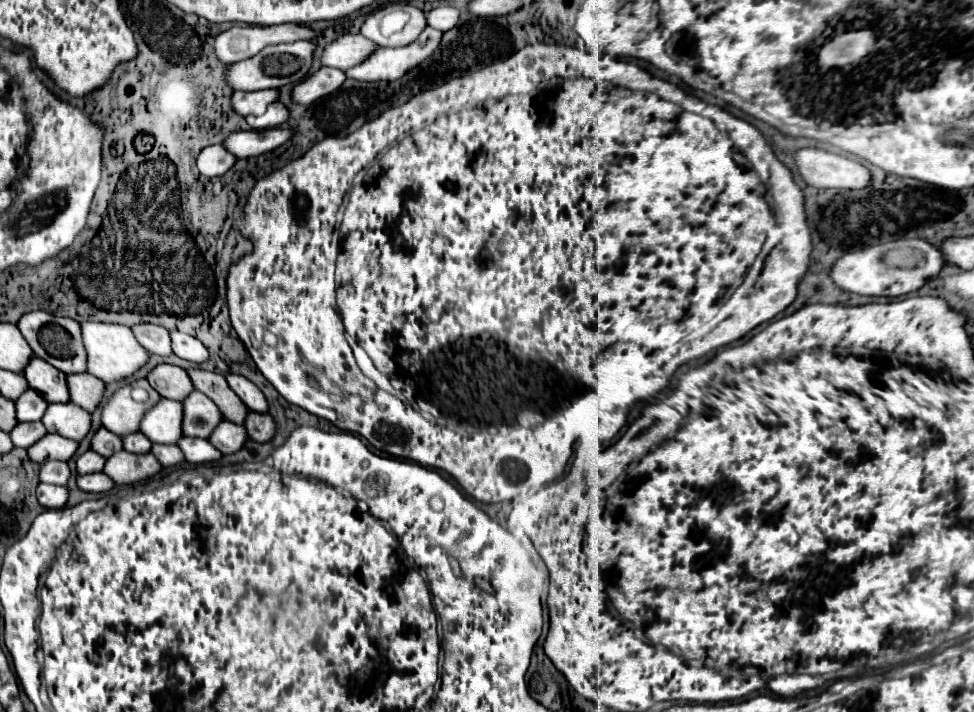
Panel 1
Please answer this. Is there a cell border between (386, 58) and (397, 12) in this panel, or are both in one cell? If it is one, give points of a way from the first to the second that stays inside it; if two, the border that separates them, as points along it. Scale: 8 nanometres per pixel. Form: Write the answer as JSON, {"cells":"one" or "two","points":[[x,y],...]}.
{"cells":"two","points":[[381,48],[396,48],[410,45],[410,43],[413,43],[416,39],[419,39],[419,36],[424,32],[424,29],[426,29],[427,26]]}

